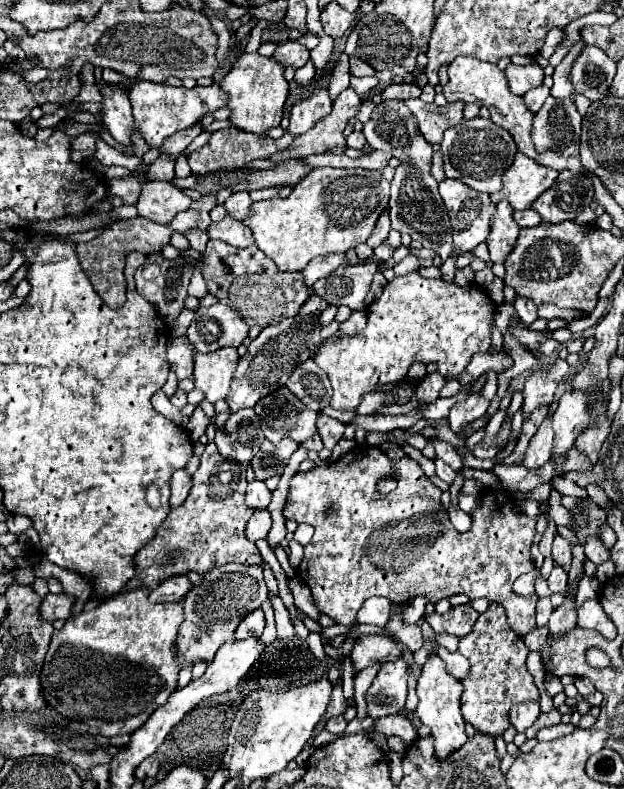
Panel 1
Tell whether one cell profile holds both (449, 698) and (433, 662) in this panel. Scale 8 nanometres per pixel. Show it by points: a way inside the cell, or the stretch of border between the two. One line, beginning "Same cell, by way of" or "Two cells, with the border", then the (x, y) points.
Same cell, by way of (444, 680)

